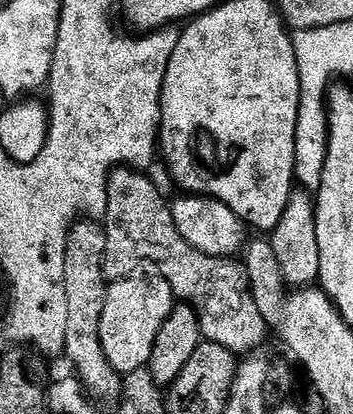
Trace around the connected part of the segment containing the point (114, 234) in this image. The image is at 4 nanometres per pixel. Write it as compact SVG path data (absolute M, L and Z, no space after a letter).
M122 167L113 176L109 178L109 190L107 191L107 211L103 218L103 228L105 231L105 249L104 249L104 261L103 269L104 275L108 282L124 281L126 278L134 276L138 271L141 271L143 267L155 267L156 274L164 279L164 281L173 288L173 296L178 302L188 303L197 310L199 315L199 323L201 324L201 336L204 340L211 343L219 343L219 347L227 347L227 351L236 353L238 355L253 355L258 352L257 349L265 341L265 332L267 332L267 326L263 315L259 313L258 307L255 305L255 299L252 297L252 291L249 287L249 280L246 277L244 268L236 260L228 257L212 257L211 255L203 255L203 251L195 251L195 247L191 247L191 243L187 243L183 239L183 235L179 235L179 231L175 231L175 223L173 222L173 210L170 202L165 202L163 194L157 190L157 185L153 181L148 181L144 172L128 167Z

